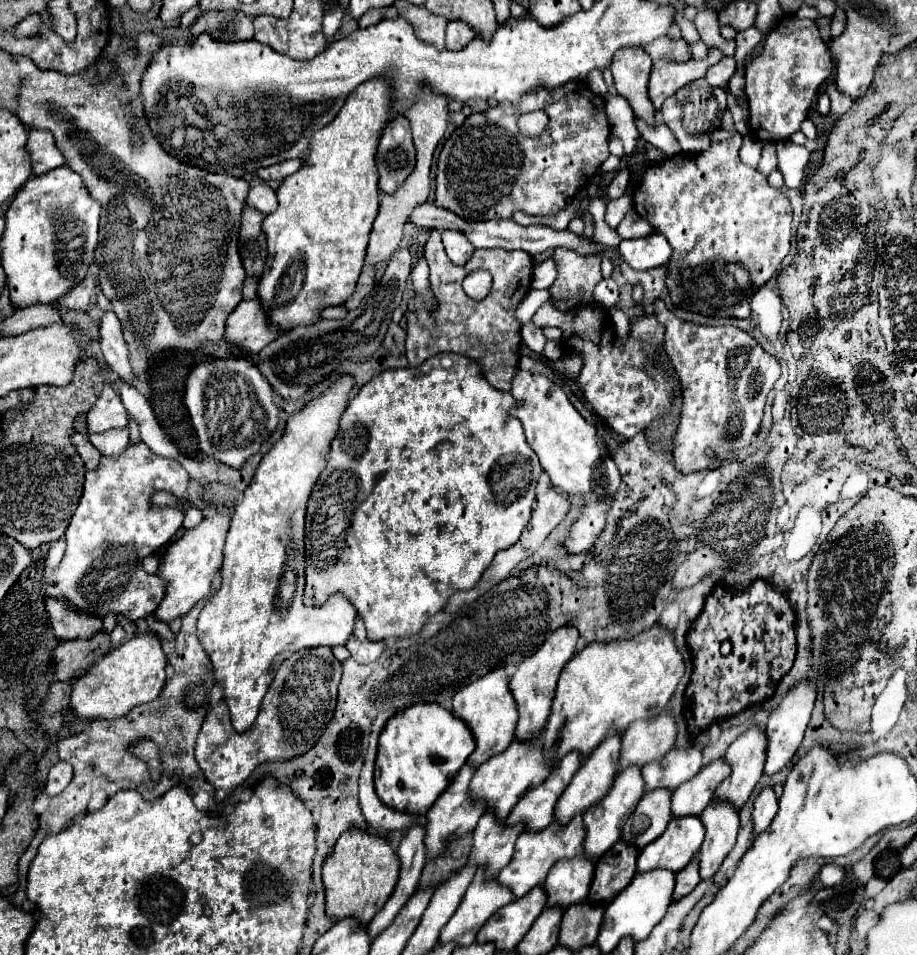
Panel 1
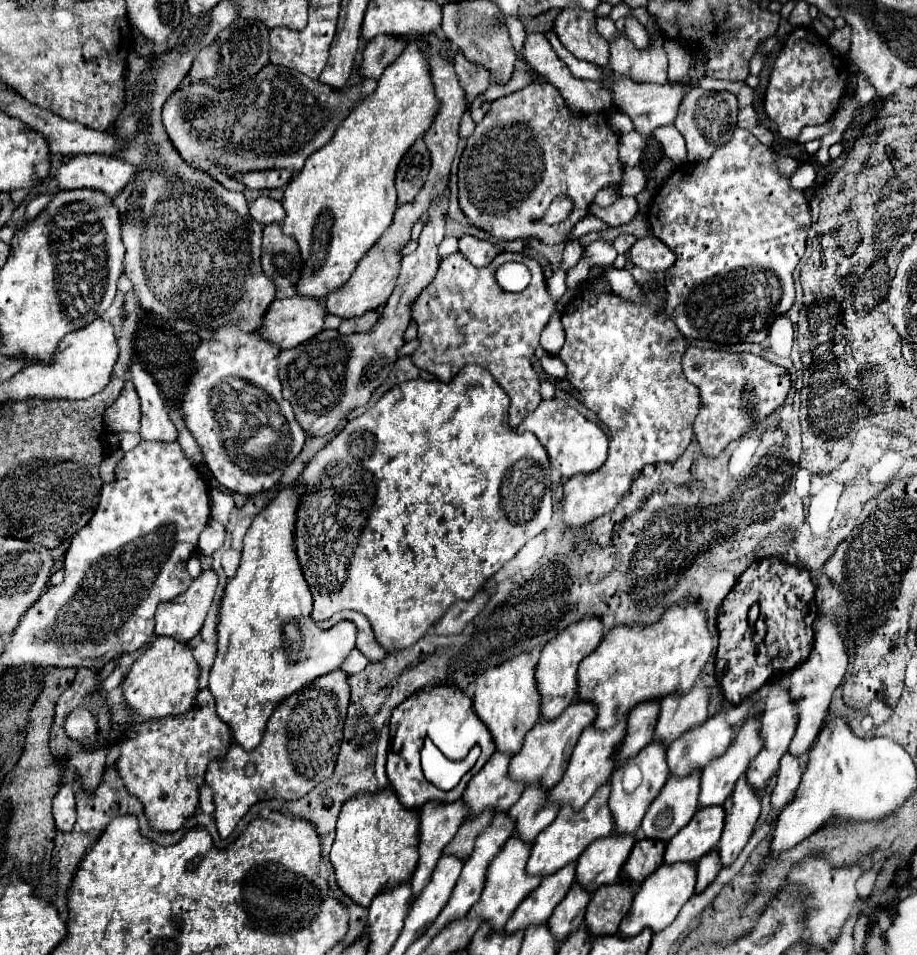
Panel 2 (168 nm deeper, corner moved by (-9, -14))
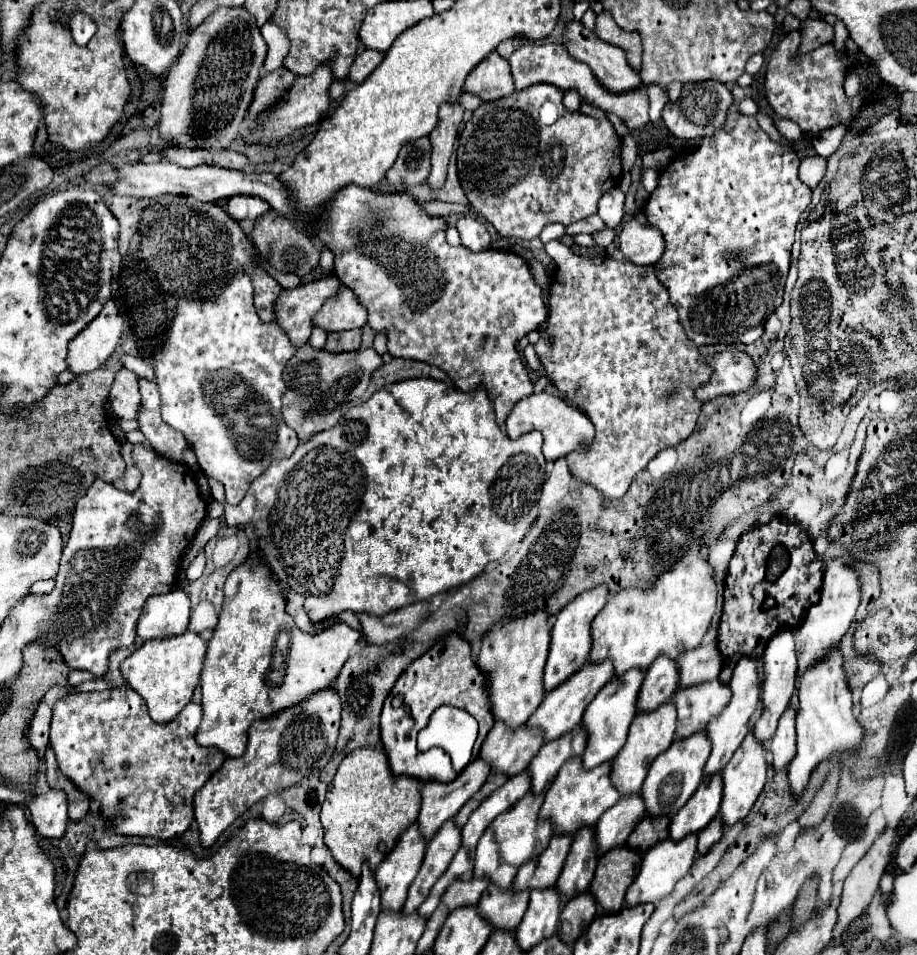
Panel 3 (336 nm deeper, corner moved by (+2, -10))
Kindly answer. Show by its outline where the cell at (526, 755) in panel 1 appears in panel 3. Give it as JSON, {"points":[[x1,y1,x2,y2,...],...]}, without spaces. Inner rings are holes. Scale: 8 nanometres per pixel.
{"points":[[600,662,600,664,584,664,582,670,578,670,578,674,570,676,566,682,562,682,562,686,556,686,554,690,546,692,542,704,538,706,538,710,530,716,528,720,528,726,538,726,544,730,544,738,546,742,550,740,556,740,560,738,562,734,570,732,580,720,582,720,582,714,586,710,586,706,594,700,594,696,598,694,598,690,610,682,614,676,614,666,612,662]]}

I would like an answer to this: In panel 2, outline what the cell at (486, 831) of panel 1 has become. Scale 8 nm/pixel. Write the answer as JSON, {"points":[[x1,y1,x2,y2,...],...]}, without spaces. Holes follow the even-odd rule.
{"points":[[525,790,507,814,515,826,513,832,525,844,533,844,537,834,557,816,557,810,545,810,545,798,547,794,541,794,541,790]]}

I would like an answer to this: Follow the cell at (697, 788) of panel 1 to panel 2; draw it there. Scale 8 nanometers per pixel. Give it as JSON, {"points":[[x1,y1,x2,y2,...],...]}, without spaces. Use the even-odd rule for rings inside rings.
{"points":[[751,710,749,712,749,722,735,734,729,750,721,758,717,758,717,762,711,762,709,766,705,766,705,770,701,774,699,810,701,808,709,808,709,806,721,806,721,802,725,802,725,798,731,794,735,782,749,770,751,760,759,754,759,750,761,750,761,738,759,738,761,724,755,718,757,718,757,710]]}

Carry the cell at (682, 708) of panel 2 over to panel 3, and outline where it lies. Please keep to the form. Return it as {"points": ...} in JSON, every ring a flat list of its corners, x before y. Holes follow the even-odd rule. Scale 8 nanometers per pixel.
{"points":[[710,640,692,650,684,650,678,656,680,688,698,686,702,682,718,678,722,672,722,664,724,664,724,658,718,650,718,640]]}

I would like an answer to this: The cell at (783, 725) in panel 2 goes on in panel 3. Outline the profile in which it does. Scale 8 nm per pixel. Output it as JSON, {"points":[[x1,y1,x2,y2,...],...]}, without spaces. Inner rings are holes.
{"points":[[780,628,778,634,772,636,772,640,768,642,766,650,764,650,764,686,762,686,762,704,764,704,764,710,762,710,762,716,758,718,756,726,754,726,754,732,756,732,756,738,768,746,770,738,774,736,774,730,778,726,778,718,784,714,786,706,790,704,790,698,794,694,794,688,796,688,796,672,798,672,798,658,796,658,796,642,794,642,794,628]]}

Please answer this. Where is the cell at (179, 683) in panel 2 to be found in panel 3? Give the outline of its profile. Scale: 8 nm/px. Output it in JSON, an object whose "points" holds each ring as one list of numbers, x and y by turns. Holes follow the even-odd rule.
{"points":[[186,630,180,636,166,640,146,640,126,662,122,662,124,680,146,702,154,722,170,722,192,700,192,692,200,682,208,642,200,634]]}

